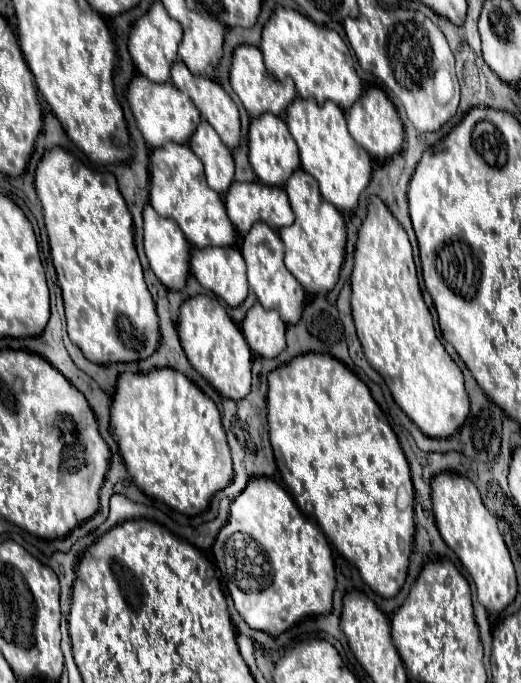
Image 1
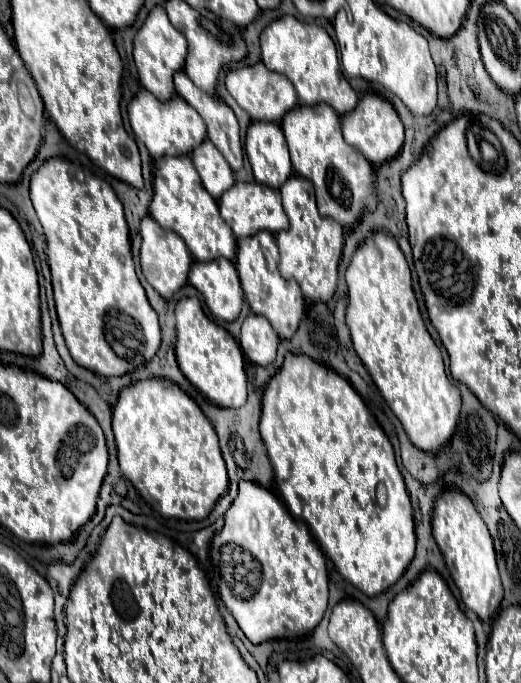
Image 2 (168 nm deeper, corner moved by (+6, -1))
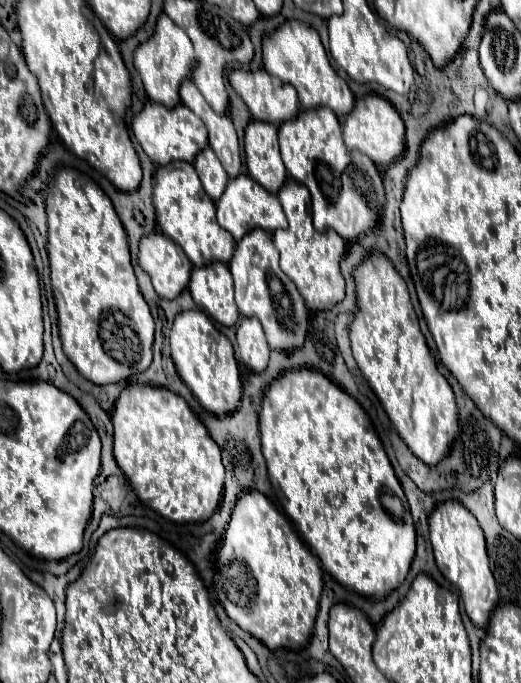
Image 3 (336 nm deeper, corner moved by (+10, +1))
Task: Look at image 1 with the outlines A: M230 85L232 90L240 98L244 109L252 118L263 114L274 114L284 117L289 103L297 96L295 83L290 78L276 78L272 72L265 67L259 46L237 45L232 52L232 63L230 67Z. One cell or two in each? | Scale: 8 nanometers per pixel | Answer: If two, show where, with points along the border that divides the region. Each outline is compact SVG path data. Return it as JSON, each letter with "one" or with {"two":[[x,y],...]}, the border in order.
{"A":"one"}

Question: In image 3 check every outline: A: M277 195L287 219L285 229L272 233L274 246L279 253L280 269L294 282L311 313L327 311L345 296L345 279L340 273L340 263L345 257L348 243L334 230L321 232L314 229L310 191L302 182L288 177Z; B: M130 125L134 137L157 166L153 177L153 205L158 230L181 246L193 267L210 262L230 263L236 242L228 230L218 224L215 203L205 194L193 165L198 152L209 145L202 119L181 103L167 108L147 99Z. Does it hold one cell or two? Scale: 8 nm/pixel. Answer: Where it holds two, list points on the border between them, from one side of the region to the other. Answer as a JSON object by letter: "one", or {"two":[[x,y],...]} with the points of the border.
{"A":"one","B":{"two":[[192,163],[182,159],[174,159],[164,165],[157,166]]}}

